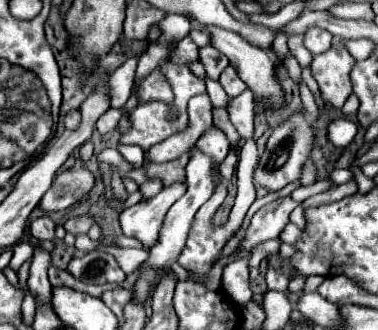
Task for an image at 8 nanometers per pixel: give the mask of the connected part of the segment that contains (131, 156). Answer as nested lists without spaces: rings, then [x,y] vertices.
[[[119,145],[117,149],[119,149],[119,153],[125,157],[125,161],[133,169],[139,169],[143,165],[143,149],[141,147],[135,147],[135,145]]]

